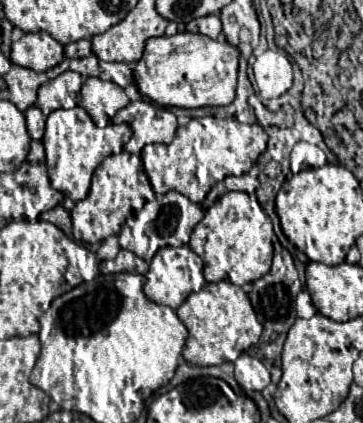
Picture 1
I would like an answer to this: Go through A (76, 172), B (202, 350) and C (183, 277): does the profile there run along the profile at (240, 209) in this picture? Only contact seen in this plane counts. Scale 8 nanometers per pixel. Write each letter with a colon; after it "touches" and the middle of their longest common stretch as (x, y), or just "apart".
A: apart
B: touches (224, 280)
C: touches (199, 258)

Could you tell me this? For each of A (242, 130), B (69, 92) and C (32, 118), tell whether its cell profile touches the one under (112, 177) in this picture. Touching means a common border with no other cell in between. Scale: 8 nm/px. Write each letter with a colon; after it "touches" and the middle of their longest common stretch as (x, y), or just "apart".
A: touches (152, 188)
B: apart
C: apart

